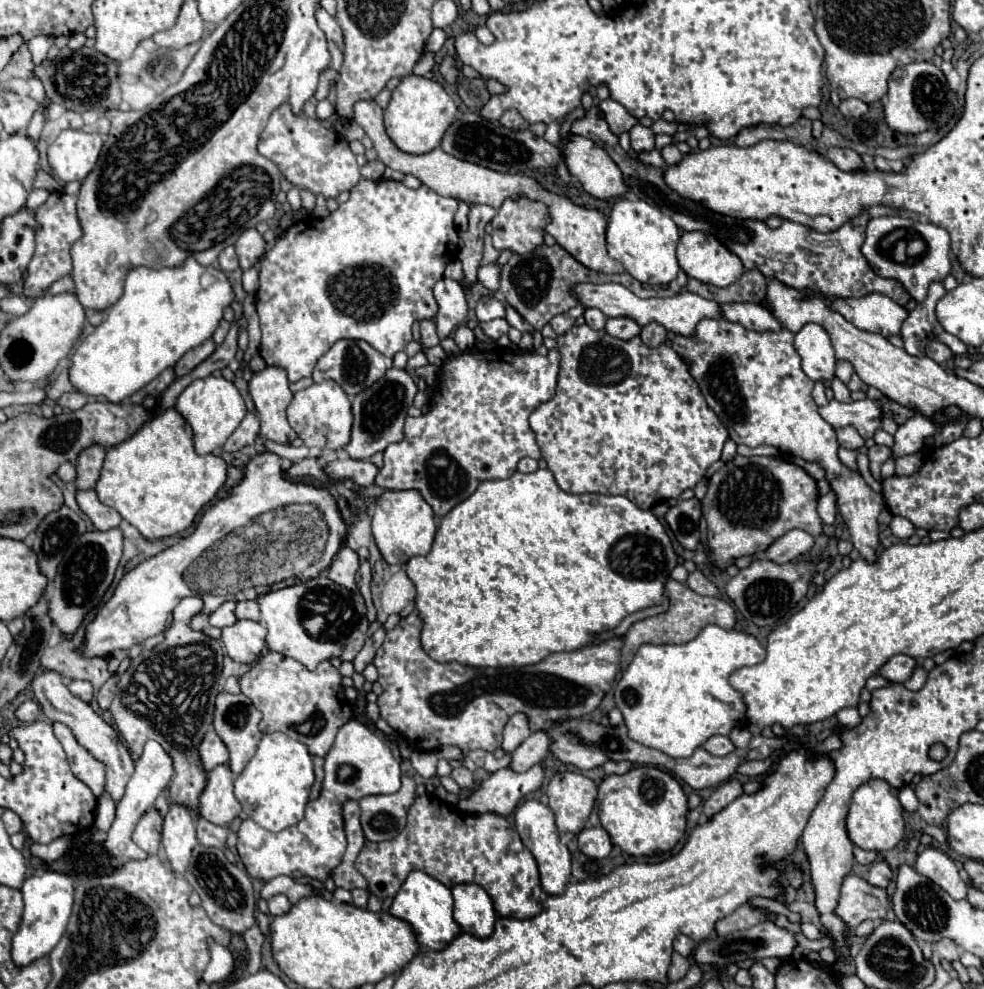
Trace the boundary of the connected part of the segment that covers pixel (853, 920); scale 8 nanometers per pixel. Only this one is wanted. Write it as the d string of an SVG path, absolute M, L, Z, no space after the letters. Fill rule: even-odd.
M849 874L841 884L841 896L839 896L835 914L847 924L849 930L853 930L863 920L869 920L869 918L875 922L881 922L885 918L887 906L889 906L889 900L885 890L871 886L869 882L865 882L855 874Z

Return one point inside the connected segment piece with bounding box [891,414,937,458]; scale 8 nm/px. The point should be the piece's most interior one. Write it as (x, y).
(909, 438)

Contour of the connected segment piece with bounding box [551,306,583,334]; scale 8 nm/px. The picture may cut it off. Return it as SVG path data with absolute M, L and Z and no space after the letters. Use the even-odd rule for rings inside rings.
M575 306L575 308L571 308L567 314L555 316L555 318L551 320L551 326L553 326L555 334L565 334L565 332L569 332L571 326L575 324L575 320L577 320L581 314L583 314L583 308L581 308L581 306Z

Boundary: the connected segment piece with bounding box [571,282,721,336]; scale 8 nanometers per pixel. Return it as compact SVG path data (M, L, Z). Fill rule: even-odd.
M581 282L581 284L571 286L571 294L585 308L599 308L609 318L617 318L617 316L631 318L639 326L645 326L647 322L655 320L655 322L663 324L667 330L681 334L681 336L691 336L695 332L695 326L703 318L719 318L721 316L721 306L717 302L701 298L693 292L681 292L681 294L671 296L671 298L647 298L647 300L643 300L621 284L583 284Z

